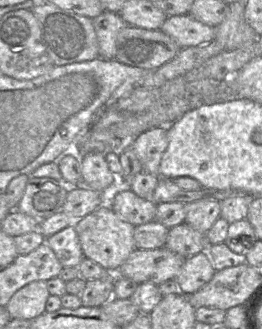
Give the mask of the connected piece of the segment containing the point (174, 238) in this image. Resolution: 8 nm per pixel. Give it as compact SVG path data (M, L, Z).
M187 223L169 228L168 237L163 247L188 258L199 252L206 251L208 243L202 233Z

